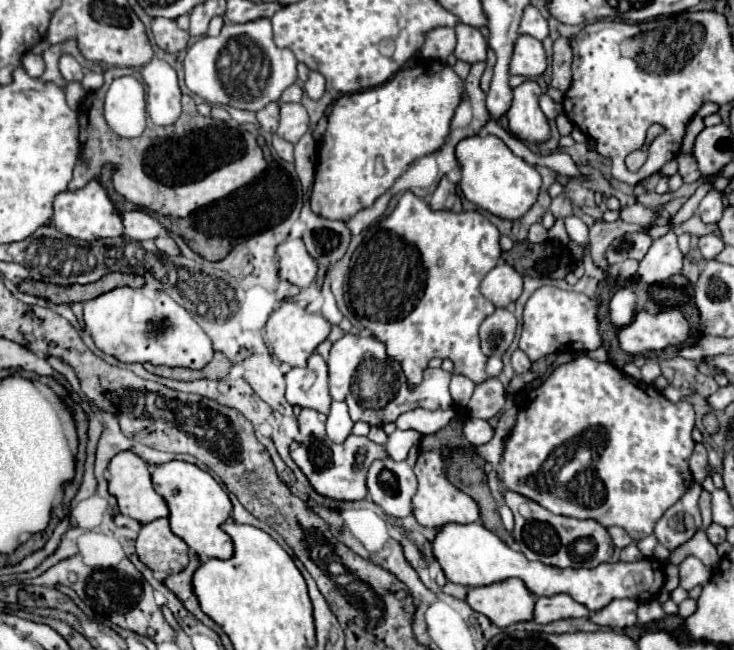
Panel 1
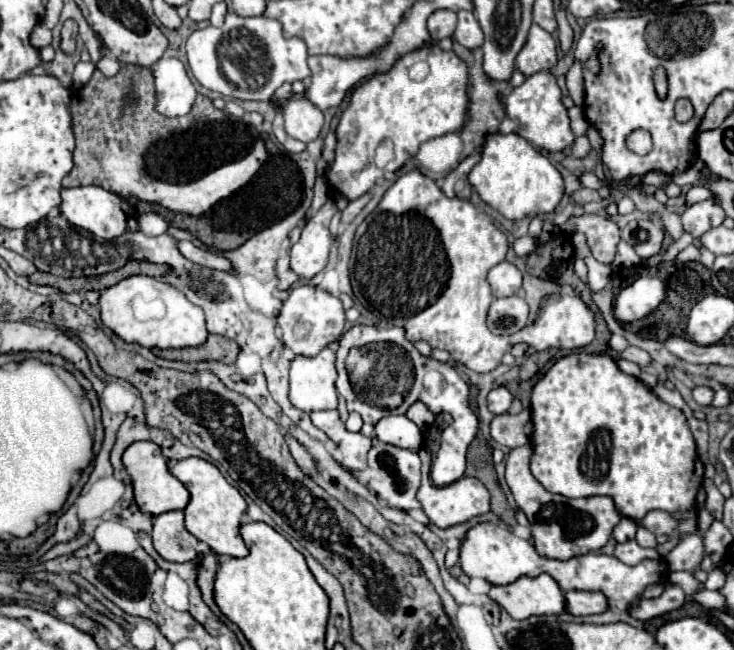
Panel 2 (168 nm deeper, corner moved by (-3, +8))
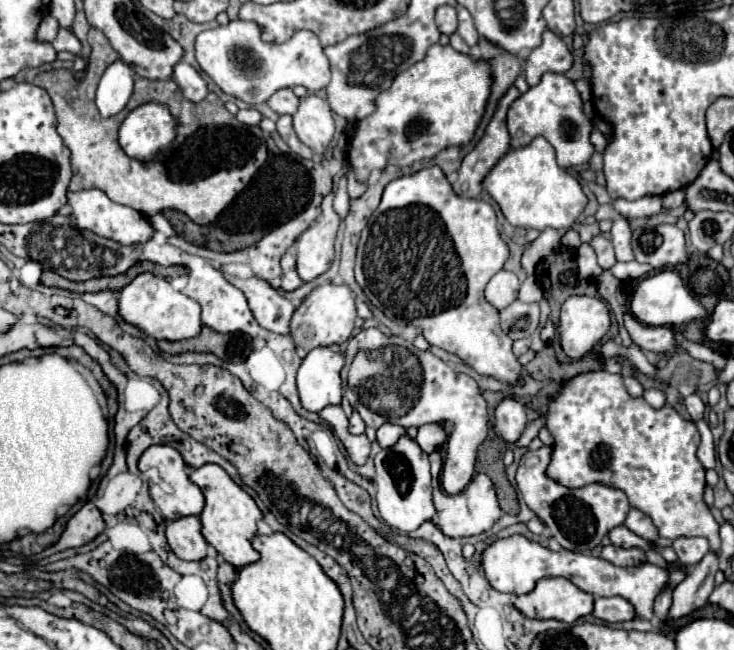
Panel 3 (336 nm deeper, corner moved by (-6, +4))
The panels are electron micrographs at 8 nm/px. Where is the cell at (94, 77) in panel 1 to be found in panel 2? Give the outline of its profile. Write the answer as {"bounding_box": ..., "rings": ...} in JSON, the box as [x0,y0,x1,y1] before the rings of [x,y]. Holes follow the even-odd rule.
{"bounding_box":[96,56,120,76],"rings":[[[104,56],[102,60],[98,60],[96,68],[98,68],[104,76],[114,76],[114,74],[118,72],[120,64],[118,64],[118,60],[116,60],[116,58],[112,58],[112,56]]]}

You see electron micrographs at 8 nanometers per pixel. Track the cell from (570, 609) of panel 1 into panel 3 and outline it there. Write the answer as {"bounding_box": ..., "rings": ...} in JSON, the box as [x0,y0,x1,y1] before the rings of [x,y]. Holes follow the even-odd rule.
{"bounding_box":[593,596,637,622],"rings":[[[611,596],[611,598],[597,598],[595,600],[595,610],[593,614],[605,622],[625,622],[637,618],[635,608],[631,602],[627,602],[621,596]]]}

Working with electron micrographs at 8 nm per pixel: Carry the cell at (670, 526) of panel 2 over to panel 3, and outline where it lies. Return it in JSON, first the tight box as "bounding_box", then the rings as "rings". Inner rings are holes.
{"bounding_box":[623,508,659,540],"rings":[[[631,508],[623,526],[627,526],[633,534],[645,538],[645,540],[655,540],[659,534],[655,532],[655,526],[651,524],[651,518],[643,512],[639,512],[637,508]]]}

